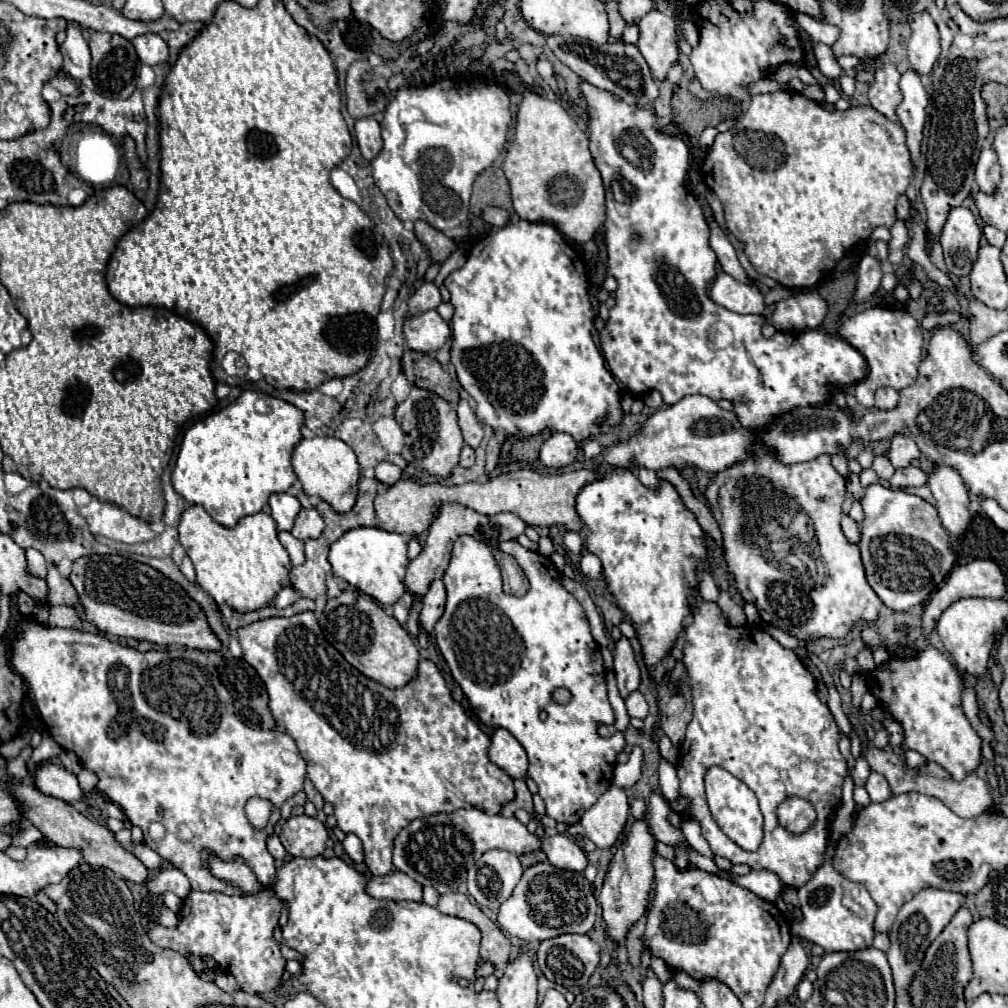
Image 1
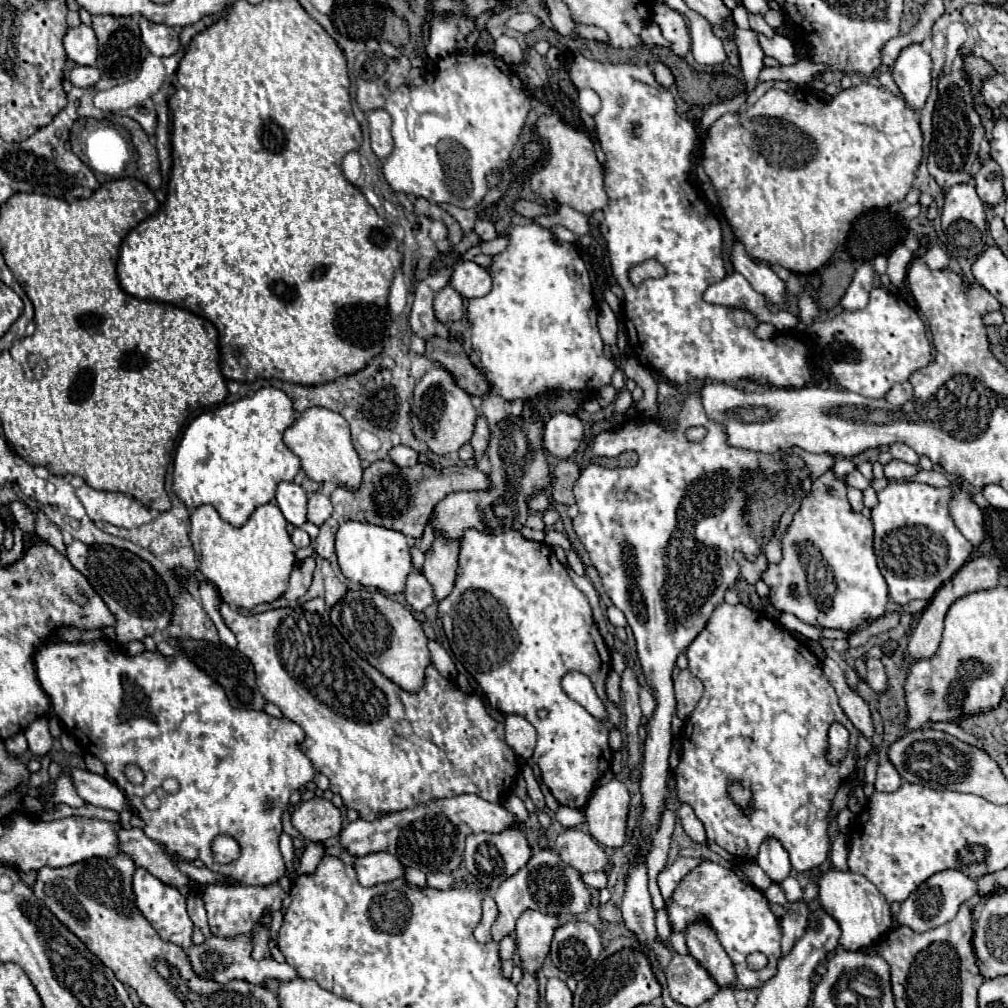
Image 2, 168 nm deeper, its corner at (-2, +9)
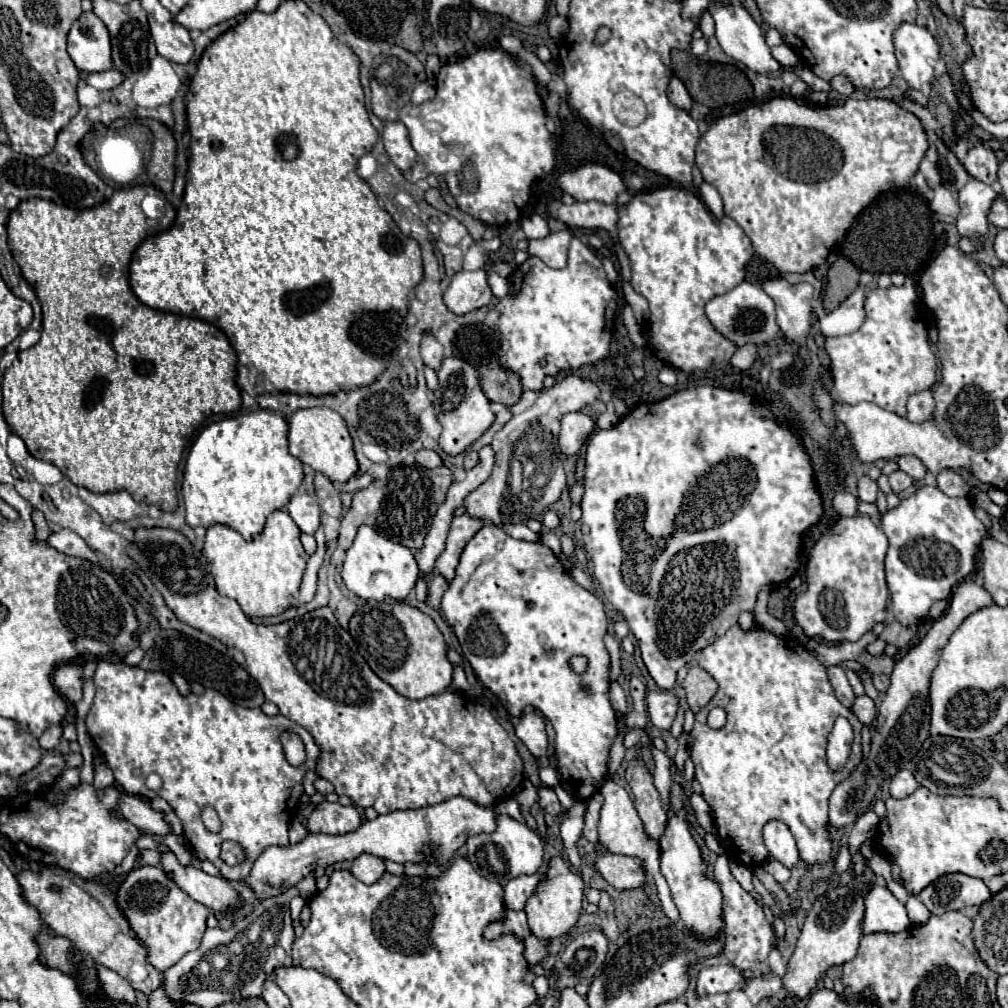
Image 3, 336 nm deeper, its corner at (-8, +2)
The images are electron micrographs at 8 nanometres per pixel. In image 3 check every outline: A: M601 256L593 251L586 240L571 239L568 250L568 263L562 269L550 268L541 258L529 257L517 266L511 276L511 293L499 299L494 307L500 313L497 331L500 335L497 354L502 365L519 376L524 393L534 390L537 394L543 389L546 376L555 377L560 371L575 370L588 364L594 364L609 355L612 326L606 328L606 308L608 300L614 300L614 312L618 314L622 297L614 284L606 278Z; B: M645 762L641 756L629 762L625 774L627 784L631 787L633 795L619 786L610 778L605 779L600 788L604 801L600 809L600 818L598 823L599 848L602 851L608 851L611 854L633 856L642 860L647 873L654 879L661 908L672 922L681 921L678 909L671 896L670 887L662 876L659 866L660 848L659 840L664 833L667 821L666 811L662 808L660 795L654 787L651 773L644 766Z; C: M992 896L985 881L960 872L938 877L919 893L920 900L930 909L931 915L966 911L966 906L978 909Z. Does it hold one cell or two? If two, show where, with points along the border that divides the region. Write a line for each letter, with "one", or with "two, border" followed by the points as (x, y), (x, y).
A: one
B: two, border (632, 796), (631, 798), (643, 824), (644, 831), (658, 841)
C: one

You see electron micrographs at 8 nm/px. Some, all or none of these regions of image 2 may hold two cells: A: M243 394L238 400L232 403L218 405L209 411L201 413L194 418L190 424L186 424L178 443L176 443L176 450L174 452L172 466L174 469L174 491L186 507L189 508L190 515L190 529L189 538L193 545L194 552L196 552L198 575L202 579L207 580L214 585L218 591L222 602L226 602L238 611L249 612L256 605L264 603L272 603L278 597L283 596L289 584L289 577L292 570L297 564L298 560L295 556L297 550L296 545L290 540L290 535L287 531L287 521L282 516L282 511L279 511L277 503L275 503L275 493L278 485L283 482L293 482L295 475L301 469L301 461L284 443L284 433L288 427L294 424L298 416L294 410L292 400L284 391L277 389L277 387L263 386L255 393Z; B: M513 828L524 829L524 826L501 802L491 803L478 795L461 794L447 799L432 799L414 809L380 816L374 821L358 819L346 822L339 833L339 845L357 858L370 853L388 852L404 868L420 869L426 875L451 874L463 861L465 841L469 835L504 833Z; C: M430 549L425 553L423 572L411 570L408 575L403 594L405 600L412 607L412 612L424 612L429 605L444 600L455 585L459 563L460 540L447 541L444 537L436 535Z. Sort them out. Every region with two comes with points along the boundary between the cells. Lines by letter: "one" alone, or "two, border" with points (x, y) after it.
A: two, border (273, 501), (260, 504), (239, 526), (223, 520), (206, 503), (200, 504), (191, 512)
B: one
C: two, border (422, 573), (431, 586), (433, 599), (436, 602)

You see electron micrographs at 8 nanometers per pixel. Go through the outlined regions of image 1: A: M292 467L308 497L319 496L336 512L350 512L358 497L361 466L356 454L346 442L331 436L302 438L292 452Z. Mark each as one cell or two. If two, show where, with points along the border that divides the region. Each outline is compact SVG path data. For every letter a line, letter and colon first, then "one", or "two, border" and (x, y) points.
A: one

